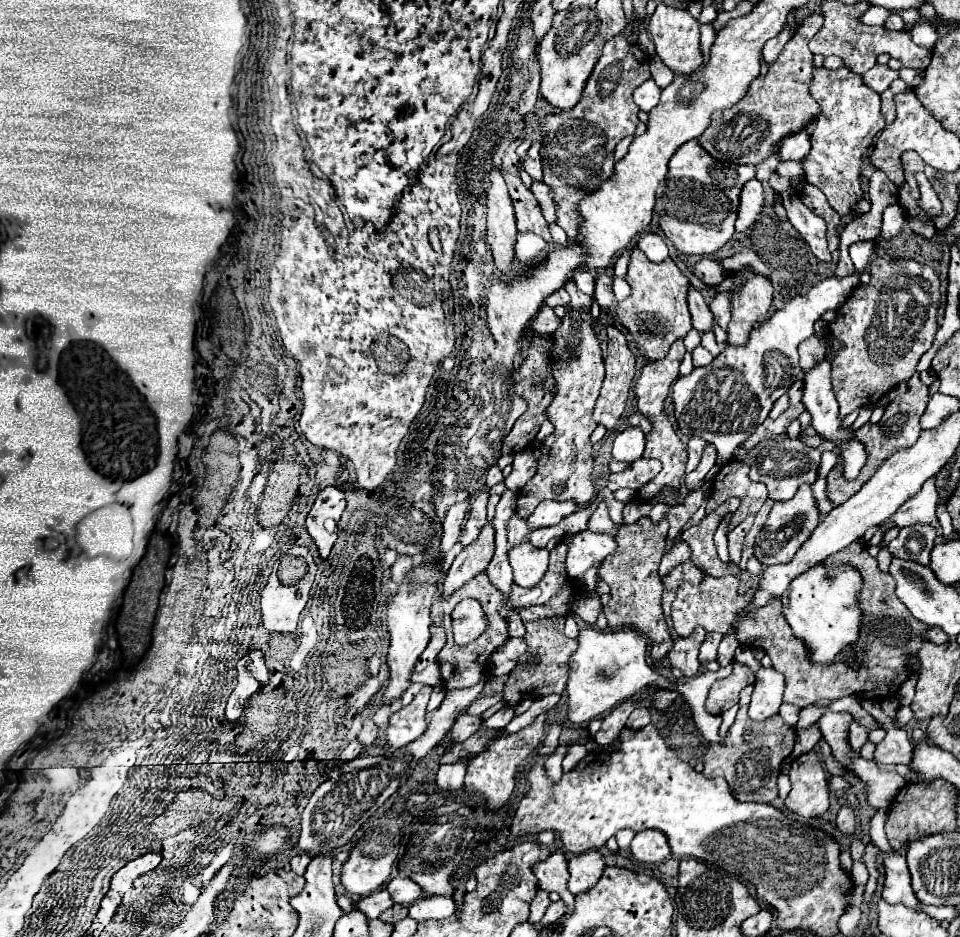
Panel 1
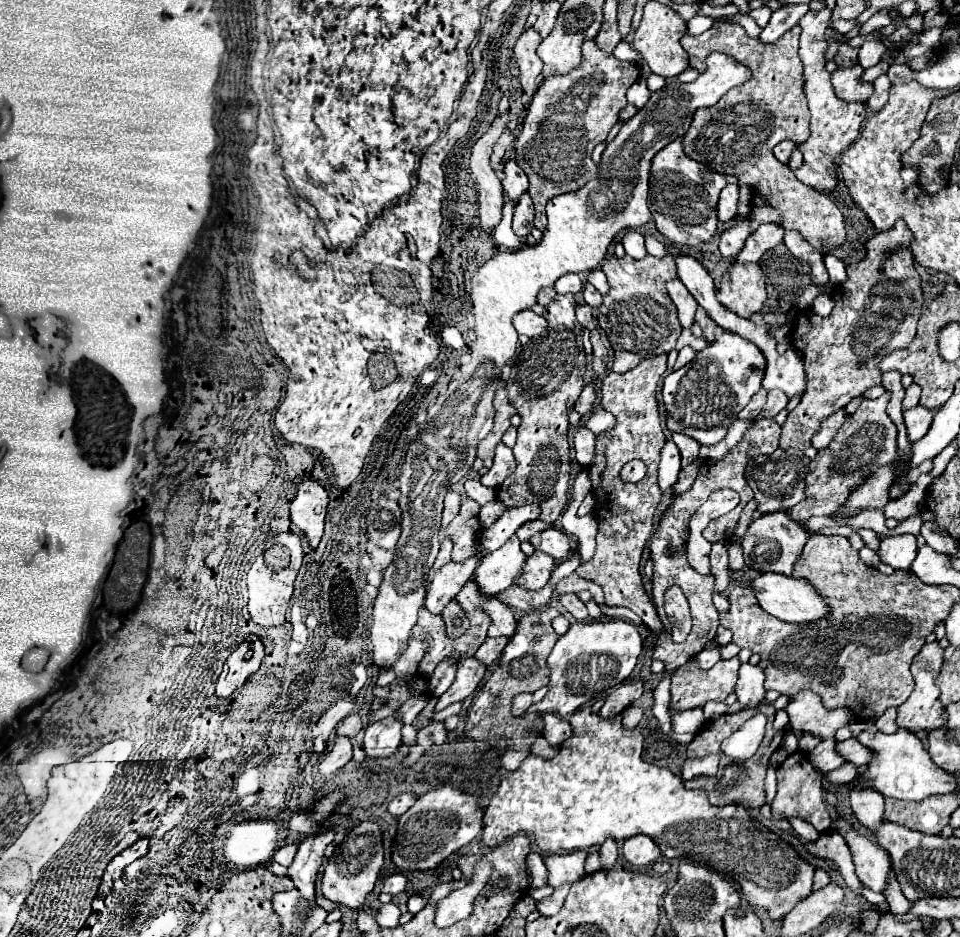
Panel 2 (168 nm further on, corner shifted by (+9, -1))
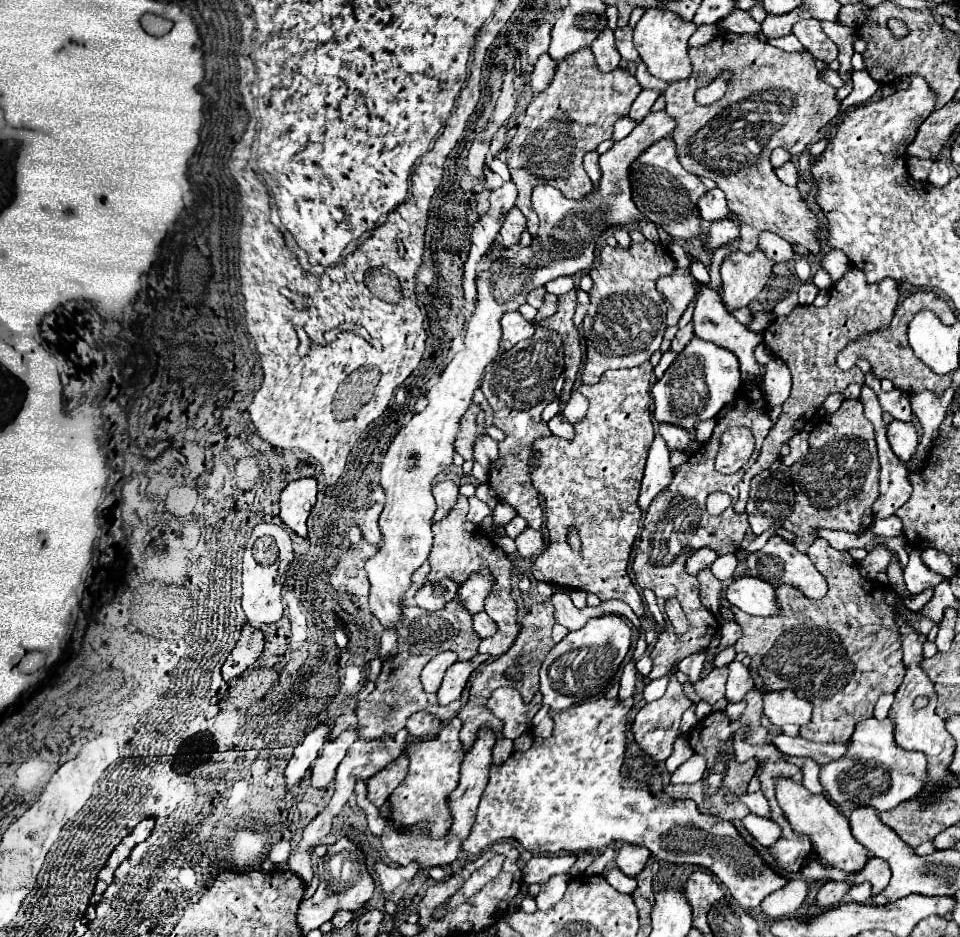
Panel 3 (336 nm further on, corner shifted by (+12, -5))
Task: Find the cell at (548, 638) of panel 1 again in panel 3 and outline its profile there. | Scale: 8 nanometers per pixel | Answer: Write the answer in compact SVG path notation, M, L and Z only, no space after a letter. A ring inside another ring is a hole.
M550 601L532 605L530 611L526 613L526 617L524 617L522 623L520 623L520 633L518 633L516 643L512 645L512 649L510 649L506 655L502 655L502 657L498 657L498 659L494 659L494 661L490 661L490 663L486 663L484 669L480 667L480 669L474 673L468 703L466 703L466 707L462 707L462 709L458 711L458 719L462 721L460 741L464 743L464 749L466 749L466 751L472 749L472 745L474 745L474 741L476 741L480 729L490 729L490 731L494 733L494 737L496 737L496 741L498 741L498 749L500 749L500 751L494 751L494 763L500 765L500 763L504 763L504 761L508 759L510 753L514 753L514 741L508 741L508 739L504 737L502 725L498 725L496 717L494 717L492 711L486 707L486 703L488 703L490 695L492 695L498 687L514 687L514 689L518 689L520 695L522 695L522 699L524 699L526 703L534 697L534 693L538 691L538 671L540 671L540 665L542 665L542 661L546 659L546 655L550 653L550 649L554 647L554 641L552 641L552 637L550 637L554 623L556 623L556 621L554 621L554 605L552 605Z

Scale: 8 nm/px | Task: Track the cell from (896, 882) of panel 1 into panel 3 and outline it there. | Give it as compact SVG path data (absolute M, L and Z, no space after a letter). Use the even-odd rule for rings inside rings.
M778 779L776 781L776 799L778 799L778 805L782 807L784 815L788 817L792 829L796 833L810 835L812 843L816 845L818 857L824 863L830 863L832 867L838 867L842 871L862 871L866 867L866 863L870 859L868 849L864 849L864 845L860 845L852 837L848 819L824 795L812 795L804 789L804 785L796 785L788 779Z

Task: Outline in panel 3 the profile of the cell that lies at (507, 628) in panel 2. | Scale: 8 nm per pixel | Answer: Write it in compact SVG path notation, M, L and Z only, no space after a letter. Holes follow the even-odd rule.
M482 611L482 613L474 615L474 631L476 631L480 637L492 637L492 635L498 631L498 625Z

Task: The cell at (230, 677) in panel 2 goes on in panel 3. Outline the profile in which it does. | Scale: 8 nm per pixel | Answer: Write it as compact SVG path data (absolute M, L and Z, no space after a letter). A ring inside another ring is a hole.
M246 623L242 627L242 635L240 635L236 647L232 649L230 657L222 665L222 679L230 681L230 679L240 677L250 665L254 665L258 661L262 649L264 649L264 635L250 623Z

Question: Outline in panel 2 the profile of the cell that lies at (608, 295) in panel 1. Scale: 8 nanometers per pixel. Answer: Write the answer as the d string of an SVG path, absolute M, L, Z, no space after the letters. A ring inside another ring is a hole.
M587 283L583 287L583 297L585 297L585 303L591 305L591 307L599 307L601 305L601 293L591 283Z

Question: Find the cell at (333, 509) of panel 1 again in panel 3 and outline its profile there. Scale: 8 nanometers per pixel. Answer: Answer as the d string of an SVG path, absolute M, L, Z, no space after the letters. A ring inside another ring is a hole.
M316 479L292 481L280 495L280 519L300 537L308 537L306 521L316 503Z

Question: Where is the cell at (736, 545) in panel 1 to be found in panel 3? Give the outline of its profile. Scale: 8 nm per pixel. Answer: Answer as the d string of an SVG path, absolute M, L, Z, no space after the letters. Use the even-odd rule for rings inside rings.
M702 569L698 573L698 581L700 581L700 599L702 599L702 603L712 613L718 613L720 611L720 599L722 599L722 581L716 579L710 569Z

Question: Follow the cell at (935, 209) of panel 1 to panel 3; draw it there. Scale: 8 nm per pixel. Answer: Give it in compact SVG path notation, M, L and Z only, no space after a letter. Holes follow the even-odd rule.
M852 267L848 273L830 289L830 301L826 307L814 307L814 305L798 305L790 315L776 317L776 321L766 329L764 343L774 351L776 357L780 357L788 369L792 371L792 393L782 405L782 415L770 429L762 453L758 461L746 471L742 483L740 483L740 497L734 503L736 513L746 511L748 501L748 483L750 479L770 467L778 457L784 443L788 443L796 433L804 429L808 423L808 415L816 415L832 393L844 393L850 383L864 385L864 373L860 369L840 371L836 365L836 355L840 349L846 349L852 341L858 341L864 333L876 333L886 329L896 313L900 301L900 283L894 279L882 279L880 283L868 283L864 277L864 271Z

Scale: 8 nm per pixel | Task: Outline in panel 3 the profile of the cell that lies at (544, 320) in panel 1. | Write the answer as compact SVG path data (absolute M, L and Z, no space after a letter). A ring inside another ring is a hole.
M510 311L502 317L500 321L502 325L502 333L504 333L504 341L510 341L510 345L516 345L524 339L530 339L536 333L534 323L526 321L518 311Z

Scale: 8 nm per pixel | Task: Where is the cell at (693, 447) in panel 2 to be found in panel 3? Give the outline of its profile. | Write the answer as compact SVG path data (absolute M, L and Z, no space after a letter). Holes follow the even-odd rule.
M660 425L658 433L664 437L670 451L684 451L692 443L690 433L684 433L684 429L678 429L676 425Z

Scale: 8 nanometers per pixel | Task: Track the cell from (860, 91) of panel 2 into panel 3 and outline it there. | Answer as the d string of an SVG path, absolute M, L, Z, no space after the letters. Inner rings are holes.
M722 33L706 45L688 47L688 55L692 61L692 75L684 81L670 83L664 91L666 111L670 117L676 119L676 129L672 137L676 141L678 159L682 167L698 177L710 177L726 193L730 215L736 213L740 219L738 249L742 253L752 253L752 249L756 249L756 241L762 231L778 233L788 243L804 245L810 253L818 253L820 223L816 219L816 213L808 207L798 187L788 187L776 177L774 167L770 163L770 153L774 147L784 147L792 151L792 155L800 155L816 139L818 131L840 113L842 103L836 99L836 89L822 81L814 57L806 49L788 53L768 43L762 43L754 35L746 33ZM720 69L730 69L734 73L726 95L710 107L698 105L694 101L694 91L712 81L716 73L720 73Z

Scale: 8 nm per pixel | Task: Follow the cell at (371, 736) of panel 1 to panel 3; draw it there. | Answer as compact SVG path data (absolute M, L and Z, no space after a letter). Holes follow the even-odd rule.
M348 711L344 715L340 715L338 719L334 719L334 727L330 731L330 737L338 737L342 731L348 731L348 729L356 729L358 725L358 717L354 711Z

